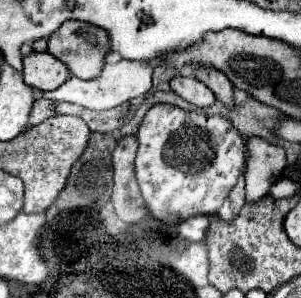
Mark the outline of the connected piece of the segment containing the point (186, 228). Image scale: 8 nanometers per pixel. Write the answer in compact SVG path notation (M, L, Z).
M193 216L189 220L183 220L177 228L179 228L179 234L185 238L185 240L191 240L191 242L199 242L205 238L205 230L209 226L209 218L207 216Z

